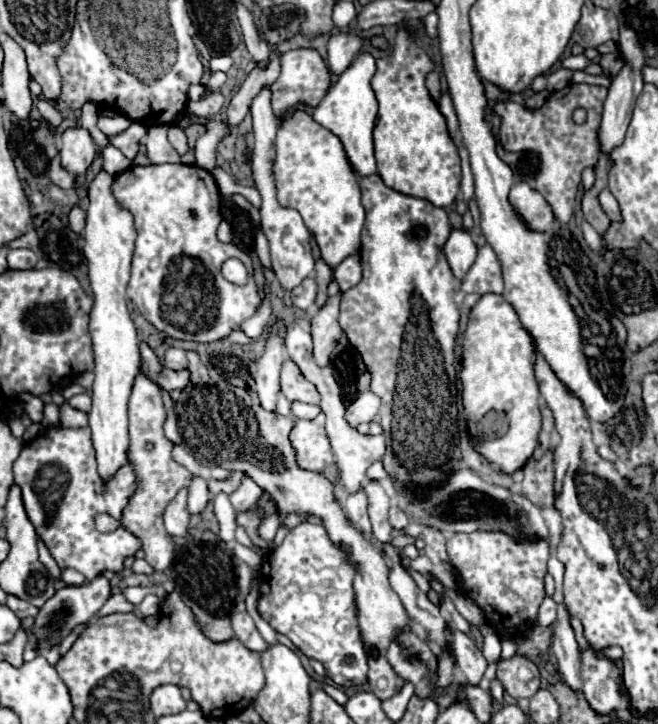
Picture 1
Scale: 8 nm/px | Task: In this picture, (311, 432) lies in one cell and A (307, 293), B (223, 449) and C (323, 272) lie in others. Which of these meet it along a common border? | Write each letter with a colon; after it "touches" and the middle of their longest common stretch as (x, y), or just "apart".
A: apart
B: touches (296, 452)
C: apart

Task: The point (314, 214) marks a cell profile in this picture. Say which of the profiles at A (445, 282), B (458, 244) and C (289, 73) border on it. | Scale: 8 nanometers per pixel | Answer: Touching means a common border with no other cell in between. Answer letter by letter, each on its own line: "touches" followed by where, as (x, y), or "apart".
A: touches (364, 213)
B: apart
C: touches (290, 111)

